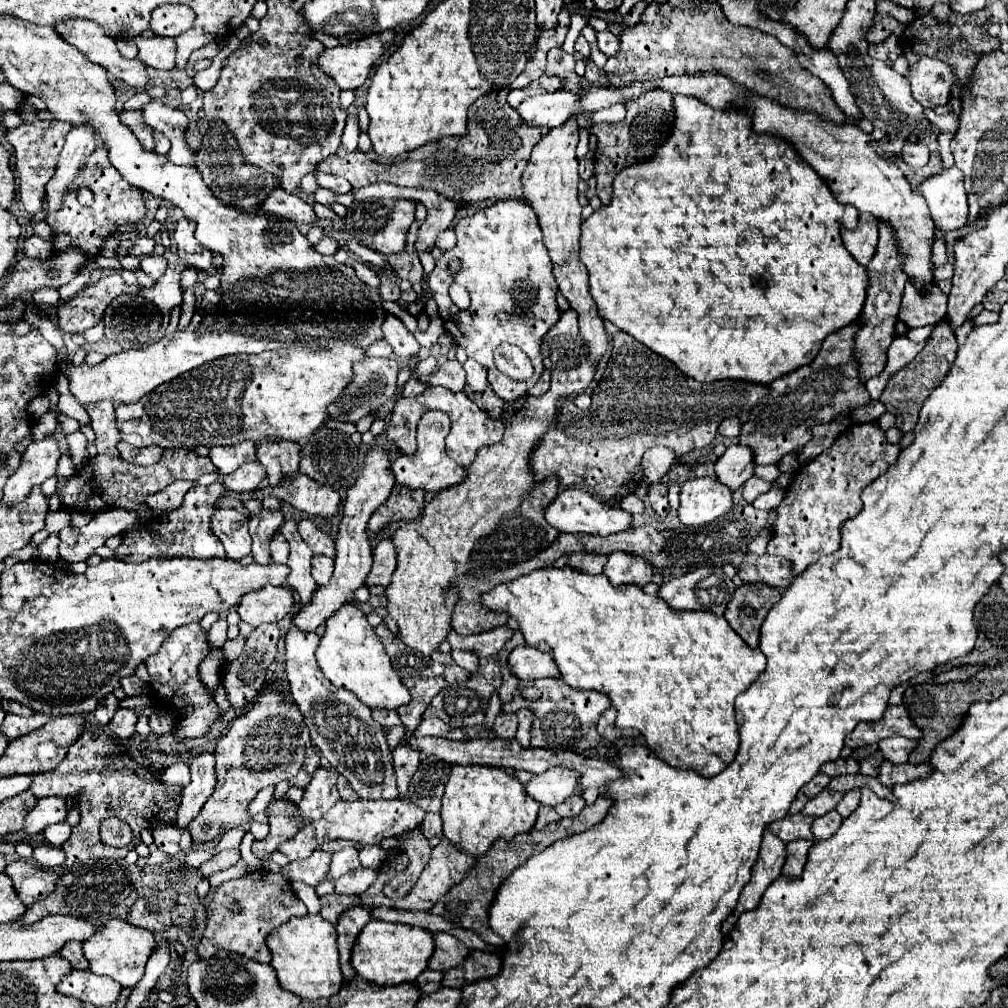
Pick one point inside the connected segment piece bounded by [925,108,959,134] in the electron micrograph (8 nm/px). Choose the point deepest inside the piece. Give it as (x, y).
(947, 123)

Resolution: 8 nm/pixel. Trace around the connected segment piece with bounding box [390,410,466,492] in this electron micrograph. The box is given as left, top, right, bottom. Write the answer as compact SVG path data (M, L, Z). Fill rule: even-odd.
M426 410L418 422L420 430L420 448L416 450L414 456L404 456L400 454L392 462L392 474L396 476L398 484L404 484L408 488L422 488L424 492L440 492L452 486L458 486L466 478L466 470L458 466L444 450L444 440L450 432L450 418L442 410Z

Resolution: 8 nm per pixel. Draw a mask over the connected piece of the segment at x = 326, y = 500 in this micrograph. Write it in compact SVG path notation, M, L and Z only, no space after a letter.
M296 474L290 482L282 482L280 486L270 488L270 494L310 516L332 518L338 514L340 506L340 496L334 488L322 486L302 474Z

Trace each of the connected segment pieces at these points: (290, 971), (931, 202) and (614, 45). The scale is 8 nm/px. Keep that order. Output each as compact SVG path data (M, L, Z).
M306 914L300 918L290 918L286 924L270 932L268 948L272 952L272 966L278 974L280 986L298 994L300 998L330 998L342 988L342 972L338 964L336 948L336 928L326 922L320 914Z
M956 166L926 178L920 186L916 186L916 192L924 196L934 224L942 230L958 230L966 224L968 202L964 176Z
M608 30L596 34L596 42L598 42L598 50L600 50L602 54L606 54L608 58L614 56L614 54L618 52L618 44L620 44L620 40L618 40L614 34L610 34Z

